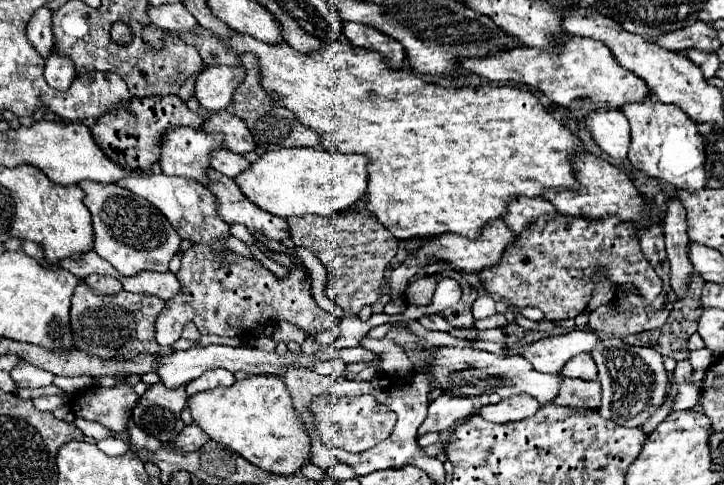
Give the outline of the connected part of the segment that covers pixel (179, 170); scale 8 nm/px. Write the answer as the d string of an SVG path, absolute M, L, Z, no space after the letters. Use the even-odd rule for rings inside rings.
M180 127L180 129L168 129L160 141L160 167L164 175L180 175L180 177L188 177L194 181L200 181L204 185L204 181L208 183L206 177L206 169L208 165L208 157L214 149L222 147L222 139L220 133L204 133L202 129L192 129L192 127Z

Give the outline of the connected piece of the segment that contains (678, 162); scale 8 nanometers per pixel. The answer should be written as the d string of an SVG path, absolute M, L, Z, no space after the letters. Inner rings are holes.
M646 99L642 103L626 103L620 107L630 123L630 151L628 159L638 169L654 179L664 179L676 189L696 191L702 189L704 179L704 143L698 135L696 123L682 113L676 105Z

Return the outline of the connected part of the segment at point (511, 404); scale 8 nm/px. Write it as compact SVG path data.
M506 397L494 405L484 405L480 415L490 423L508 423L532 417L538 409L538 401L532 401L530 397Z

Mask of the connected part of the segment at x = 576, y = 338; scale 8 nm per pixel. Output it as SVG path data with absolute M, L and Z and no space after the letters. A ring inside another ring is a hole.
M570 331L562 335L544 337L536 343L530 343L528 347L518 349L518 353L528 359L534 369L542 373L560 373L566 361L578 353L588 353L600 343L600 339L592 331Z

